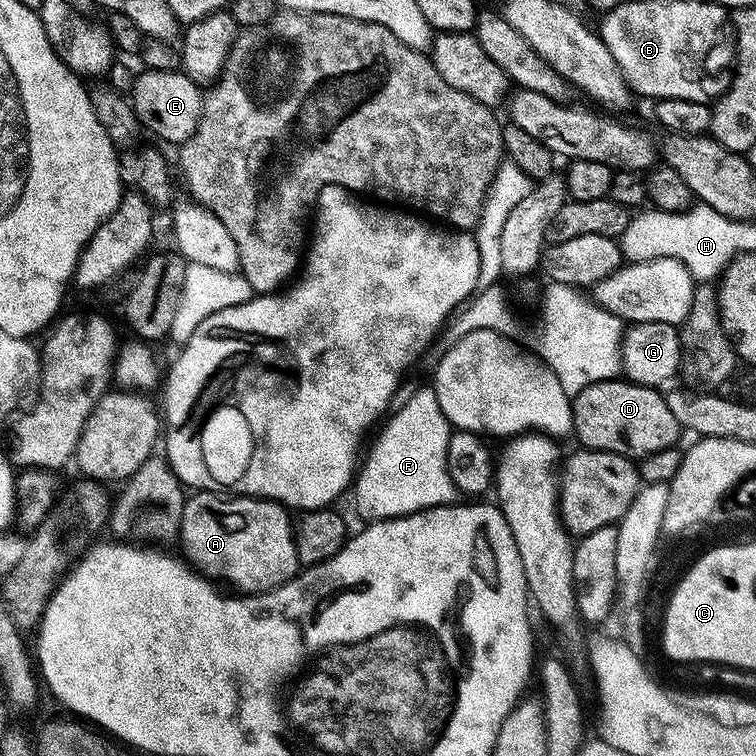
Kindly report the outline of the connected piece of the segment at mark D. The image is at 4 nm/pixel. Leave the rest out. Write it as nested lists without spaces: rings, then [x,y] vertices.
[[[627,378],[596,381],[586,386],[572,401],[572,432],[583,447],[626,456],[633,462],[673,447],[682,436],[678,418],[670,414],[663,391],[634,384]]]

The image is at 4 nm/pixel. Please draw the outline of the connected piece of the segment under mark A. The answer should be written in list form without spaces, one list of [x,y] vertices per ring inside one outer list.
[[[196,490],[184,501],[178,544],[184,547],[183,555],[187,563],[191,564],[201,576],[216,582],[229,580],[236,587],[233,589],[244,594],[269,592],[272,588],[294,579],[302,568],[296,553],[294,520],[288,516],[291,516],[289,509],[274,500]]]

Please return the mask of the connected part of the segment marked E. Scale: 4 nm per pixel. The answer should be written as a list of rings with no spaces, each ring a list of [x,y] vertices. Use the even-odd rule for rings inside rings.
[[[149,68],[141,72],[141,76],[133,82],[132,94],[130,93],[131,106],[137,119],[158,139],[165,140],[173,146],[185,144],[194,134],[200,121],[201,89],[180,70]]]

